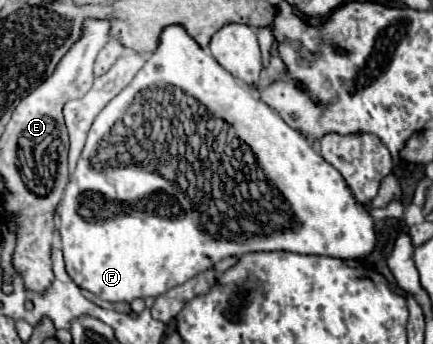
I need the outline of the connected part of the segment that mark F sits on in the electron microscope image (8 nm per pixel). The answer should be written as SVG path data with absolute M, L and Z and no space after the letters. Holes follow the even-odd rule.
M182 26L164 28L156 52L148 58L148 62L134 76L134 80L96 116L78 166L66 186L66 198L62 198L60 202L58 216L58 234L62 240L62 252L68 274L80 288L90 290L108 302L132 302L136 298L160 296L166 290L180 286L196 274L212 268L228 256L286 250L296 254L320 254L342 260L360 260L366 258L376 246L374 218L354 200L340 172L328 162L324 162L324 158L312 150L310 142L300 132L292 130L274 110L260 102L260 98L254 98L254 94L246 86L242 86L232 74L228 74L206 50L200 50L200 46L196 46L196 42L188 38L188 34L184 34ZM204 220L208 220L208 228L202 228Z

